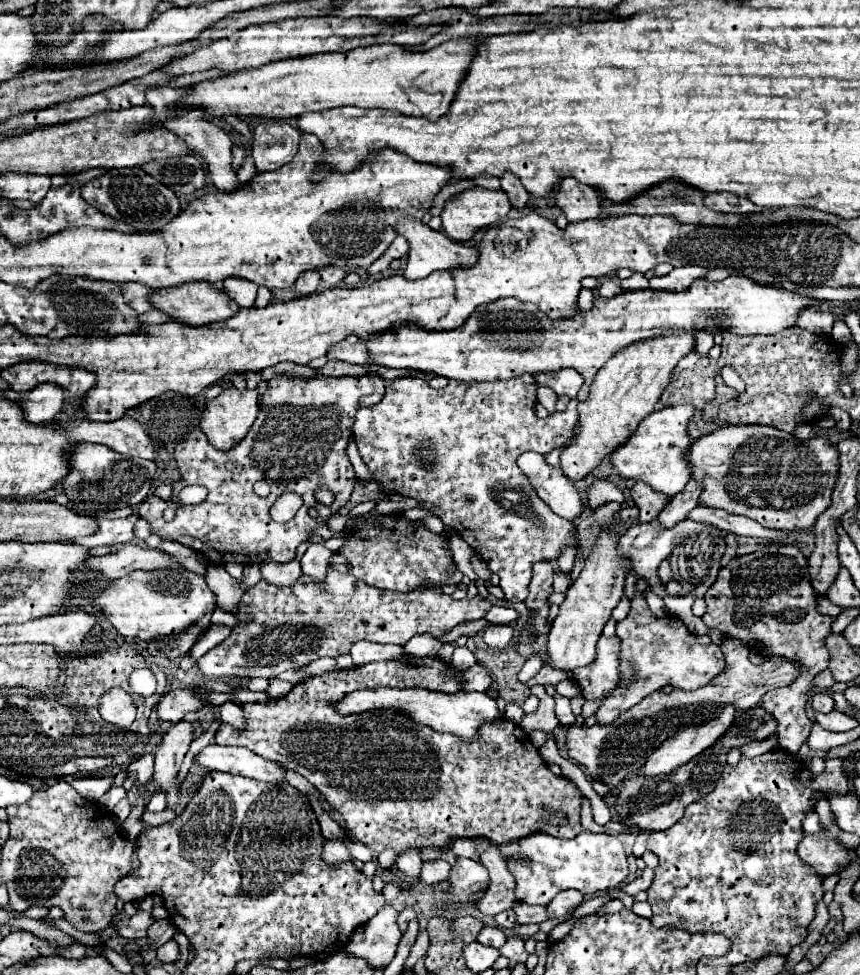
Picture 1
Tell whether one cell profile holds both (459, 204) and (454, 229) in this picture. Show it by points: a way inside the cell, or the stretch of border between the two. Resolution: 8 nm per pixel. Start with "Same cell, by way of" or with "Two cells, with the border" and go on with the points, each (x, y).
Same cell, by way of (454, 217)

